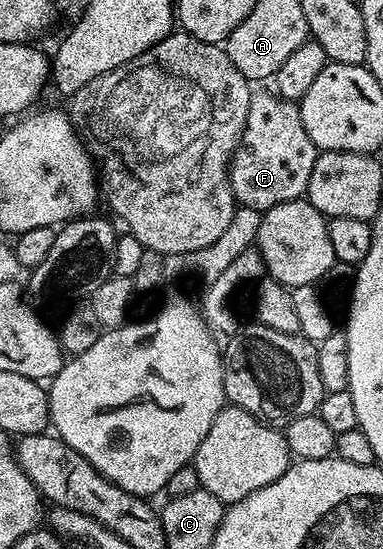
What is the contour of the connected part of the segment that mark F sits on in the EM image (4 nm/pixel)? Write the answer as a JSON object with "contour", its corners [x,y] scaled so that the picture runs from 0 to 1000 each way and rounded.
{"contour":[[[708,162],[668,164],[650,184],[645,230],[598,299],[616,372],[689,386],[713,373],[794,361],[825,281],[796,228],[786,228],[778,186],[739,180]]]}

